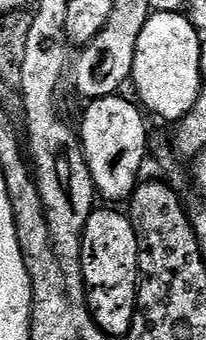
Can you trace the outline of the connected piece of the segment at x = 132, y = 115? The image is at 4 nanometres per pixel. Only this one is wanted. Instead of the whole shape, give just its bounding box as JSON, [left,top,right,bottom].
[77,94,149,202]

